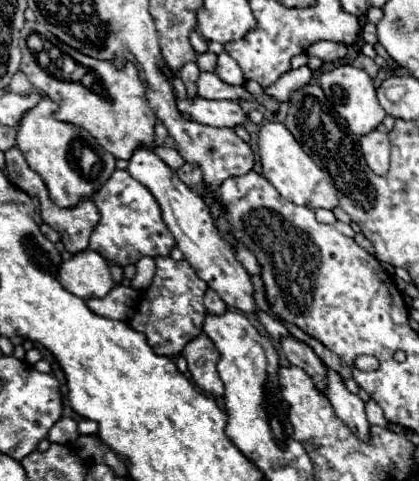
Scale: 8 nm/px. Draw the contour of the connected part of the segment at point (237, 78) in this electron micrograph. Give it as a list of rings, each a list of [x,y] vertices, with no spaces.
[[[222,51],[218,55],[218,65],[216,65],[214,73],[228,85],[244,85],[244,81],[246,81],[240,65],[226,51]]]

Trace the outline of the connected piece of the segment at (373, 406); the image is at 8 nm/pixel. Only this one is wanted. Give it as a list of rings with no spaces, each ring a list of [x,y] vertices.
[[[372,399],[366,403],[366,417],[368,417],[370,425],[378,425],[378,427],[386,427],[388,425],[388,421],[386,421],[380,405],[376,401],[372,401]]]

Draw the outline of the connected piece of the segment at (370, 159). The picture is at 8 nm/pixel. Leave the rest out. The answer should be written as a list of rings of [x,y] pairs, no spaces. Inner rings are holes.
[[[378,129],[370,131],[360,139],[362,155],[370,169],[378,175],[384,175],[388,171],[388,159],[390,159],[390,141],[386,133],[380,133]]]

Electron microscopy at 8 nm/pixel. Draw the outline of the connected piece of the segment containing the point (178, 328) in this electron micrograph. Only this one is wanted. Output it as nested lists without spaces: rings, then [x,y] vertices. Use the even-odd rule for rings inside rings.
[[[154,257],[154,261],[156,275],[152,279],[152,285],[140,299],[138,309],[130,319],[130,325],[148,337],[148,343],[156,355],[176,357],[190,341],[194,341],[202,333],[202,323],[206,315],[202,297],[208,285],[196,275],[186,259],[174,261],[172,257]]]

